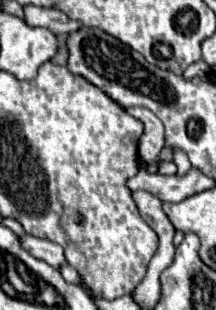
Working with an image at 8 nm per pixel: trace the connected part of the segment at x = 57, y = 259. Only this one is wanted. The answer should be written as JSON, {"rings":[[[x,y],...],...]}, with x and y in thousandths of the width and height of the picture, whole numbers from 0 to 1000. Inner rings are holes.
{"rings":[[[111,755],[111,761],[83,761],[102,800],[120,813],[139,813],[148,826],[167,826],[176,839],[204,839],[222,852],[241,852],[250,865],[306,852],[296,839],[296,806],[269,794],[269,787],[241,787],[222,774],[194,774],[194,768],[167,768],[167,761],[139,761],[139,755]]]}

